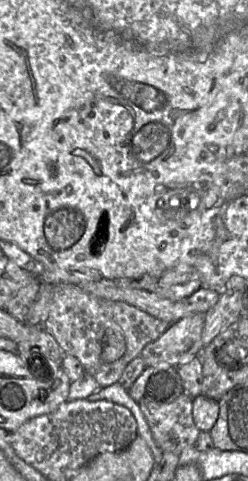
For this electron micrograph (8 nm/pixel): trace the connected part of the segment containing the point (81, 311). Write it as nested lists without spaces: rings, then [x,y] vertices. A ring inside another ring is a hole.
[[[42,283],[42,286],[44,284],[51,284],[52,288],[48,315],[42,326],[55,338],[64,355],[76,357],[85,373],[91,375],[101,388],[118,383],[127,365],[170,327],[169,323],[128,303],[101,299],[71,284]],[[108,328],[121,329],[126,341],[123,355],[112,363],[102,359],[103,337]]]

